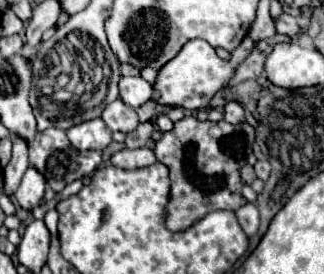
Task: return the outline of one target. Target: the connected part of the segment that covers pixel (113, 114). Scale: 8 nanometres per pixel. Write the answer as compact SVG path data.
M115 100L115 102L111 102L105 110L103 110L103 122L111 128L111 130L119 130L119 132L123 132L123 134L127 134L127 132L133 132L137 126L139 126L139 116L137 116L137 112L131 108L131 106L127 106L123 100Z

